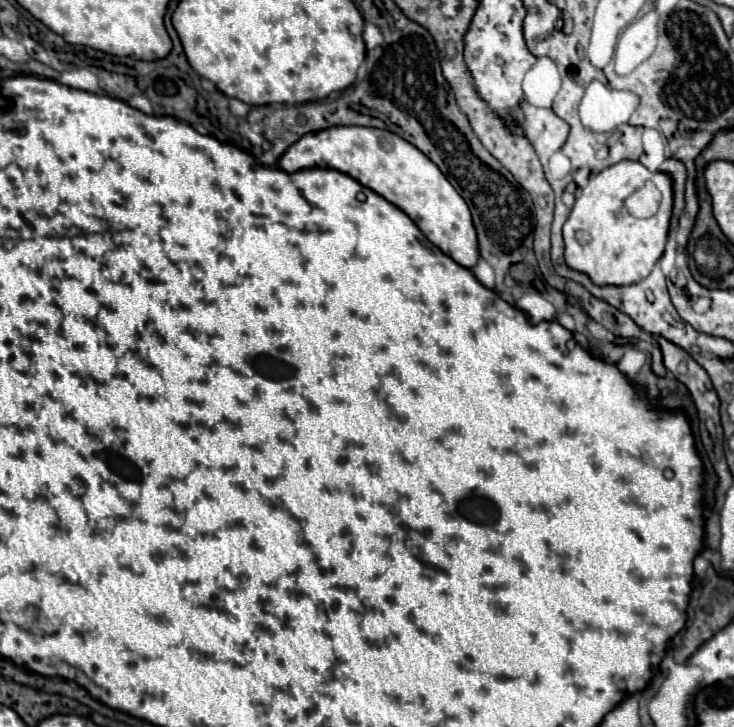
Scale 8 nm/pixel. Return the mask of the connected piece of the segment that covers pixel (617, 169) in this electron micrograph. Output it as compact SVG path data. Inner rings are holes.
M619 161L601 173L593 175L581 191L577 191L575 205L567 223L563 225L565 261L569 267L587 273L595 283L629 285L645 279L655 263L661 259L673 211L673 179L669 173L651 173L641 161ZM645 181L653 181L663 193L659 211L649 219L637 219L623 207L625 199L637 191Z

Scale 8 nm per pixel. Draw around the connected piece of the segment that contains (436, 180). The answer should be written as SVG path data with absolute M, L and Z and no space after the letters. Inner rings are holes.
M329 127L307 133L279 157L277 165L287 173L309 167L337 169L405 211L435 247L463 267L471 267L479 259L477 235L467 203L427 155L391 131L375 127Z

